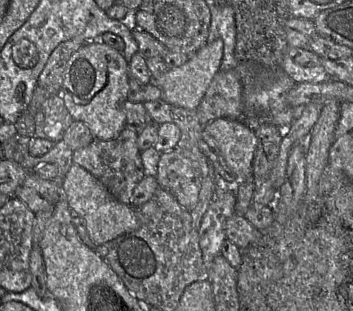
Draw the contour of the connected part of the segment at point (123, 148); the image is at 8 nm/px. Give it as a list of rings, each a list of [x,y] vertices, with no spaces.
[[[126,126],[113,140],[94,139],[88,146],[74,151],[73,164],[90,172],[119,202],[130,205],[134,188],[145,177],[137,138],[138,134]]]

